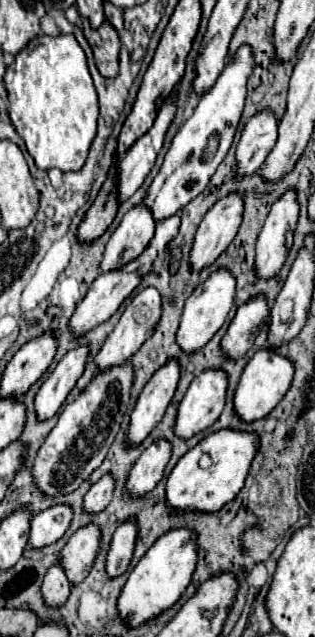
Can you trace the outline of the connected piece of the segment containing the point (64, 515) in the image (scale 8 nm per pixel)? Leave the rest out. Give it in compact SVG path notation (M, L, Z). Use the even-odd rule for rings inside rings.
M57 505L33 515L27 547L43 549L45 545L59 541L71 523L71 517L73 511L67 505Z

